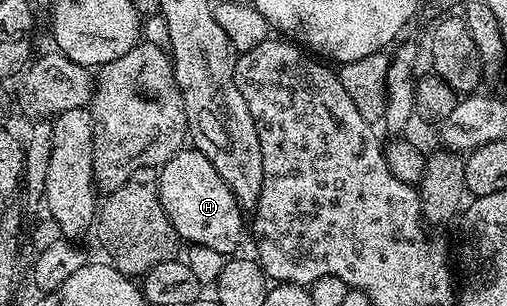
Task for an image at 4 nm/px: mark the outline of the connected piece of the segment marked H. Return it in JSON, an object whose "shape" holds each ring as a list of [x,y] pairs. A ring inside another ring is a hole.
{"shape":[[[184,147],[168,164],[162,165],[159,172],[159,197],[165,206],[165,214],[169,214],[169,222],[177,230],[180,241],[188,245],[209,246],[209,250],[229,254],[239,239],[245,235],[243,229],[244,209],[239,207],[239,200],[231,193],[229,186],[222,180],[217,170],[213,170],[213,162],[205,158],[205,154],[196,152],[194,147]]]}

